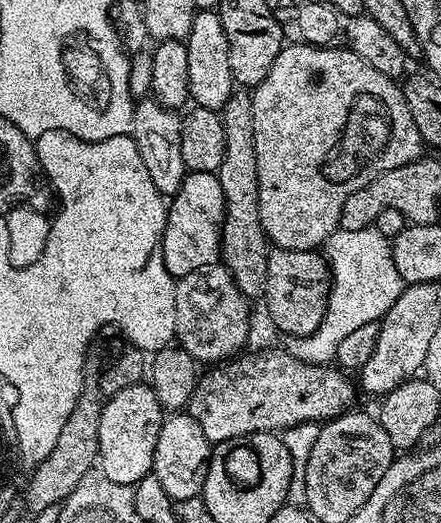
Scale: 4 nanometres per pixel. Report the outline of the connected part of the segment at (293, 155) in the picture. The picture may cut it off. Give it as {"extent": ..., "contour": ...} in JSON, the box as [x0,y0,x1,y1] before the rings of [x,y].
{"extent":[251,43,425,250],"contour":[[[288,43],[273,58],[273,66],[261,83],[256,84],[251,92],[251,109],[253,110],[253,138],[257,146],[257,190],[259,191],[259,209],[261,210],[261,226],[265,230],[268,241],[275,248],[289,250],[319,250],[326,245],[327,239],[339,228],[341,206],[345,206],[345,198],[353,194],[353,190],[361,190],[377,174],[385,174],[385,170],[397,170],[397,166],[405,166],[409,162],[420,159],[424,155],[425,145],[417,126],[413,126],[413,114],[409,114],[409,106],[403,97],[403,89],[392,77],[381,74],[381,70],[373,70],[365,58],[357,58],[344,48],[316,48],[314,44]]]}

